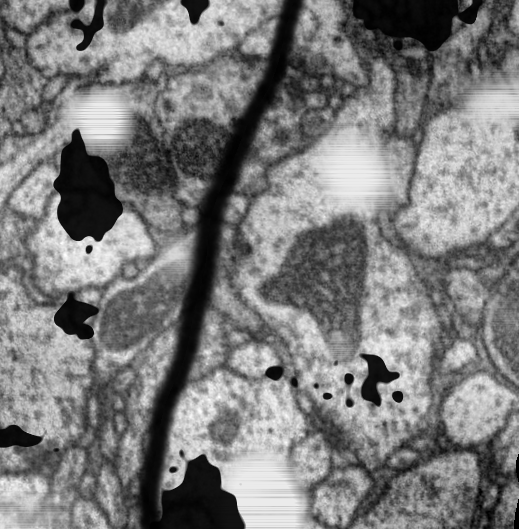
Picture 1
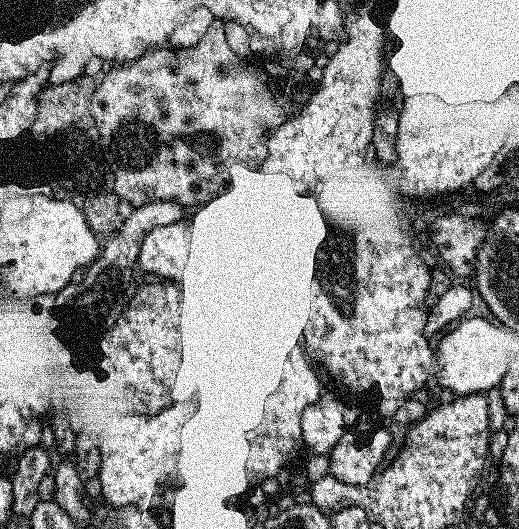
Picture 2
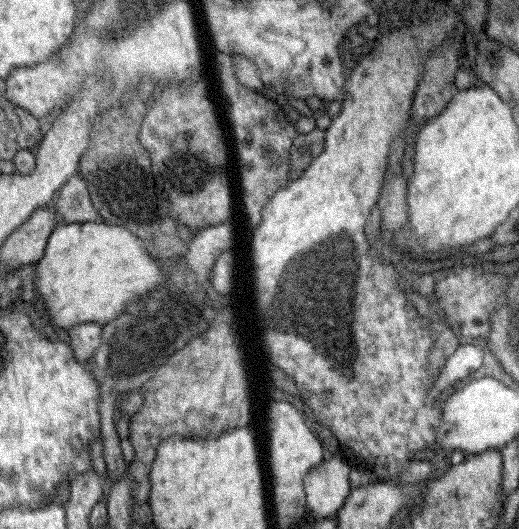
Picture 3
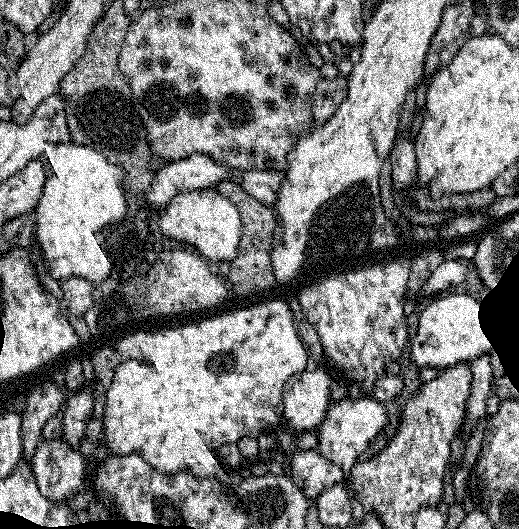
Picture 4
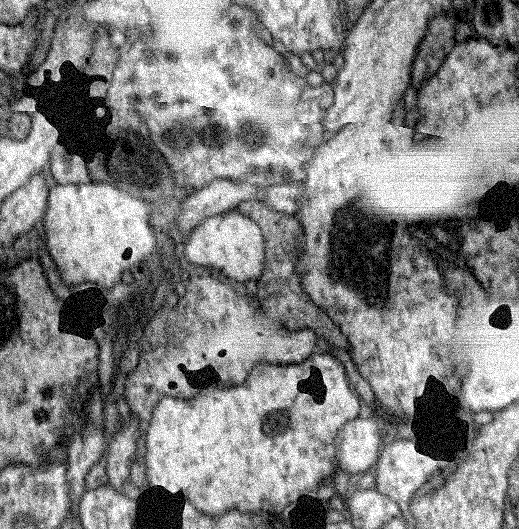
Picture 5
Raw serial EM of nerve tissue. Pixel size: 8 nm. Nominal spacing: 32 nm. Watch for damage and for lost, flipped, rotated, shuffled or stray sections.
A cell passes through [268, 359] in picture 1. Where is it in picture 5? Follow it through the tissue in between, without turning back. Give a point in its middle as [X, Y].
[283, 347]

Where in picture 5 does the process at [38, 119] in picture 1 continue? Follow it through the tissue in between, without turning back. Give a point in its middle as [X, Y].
[19, 126]

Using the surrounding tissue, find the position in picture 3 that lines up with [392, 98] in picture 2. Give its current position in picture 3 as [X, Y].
[400, 158]

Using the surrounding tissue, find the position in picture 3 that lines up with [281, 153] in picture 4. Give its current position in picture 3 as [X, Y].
[257, 209]

